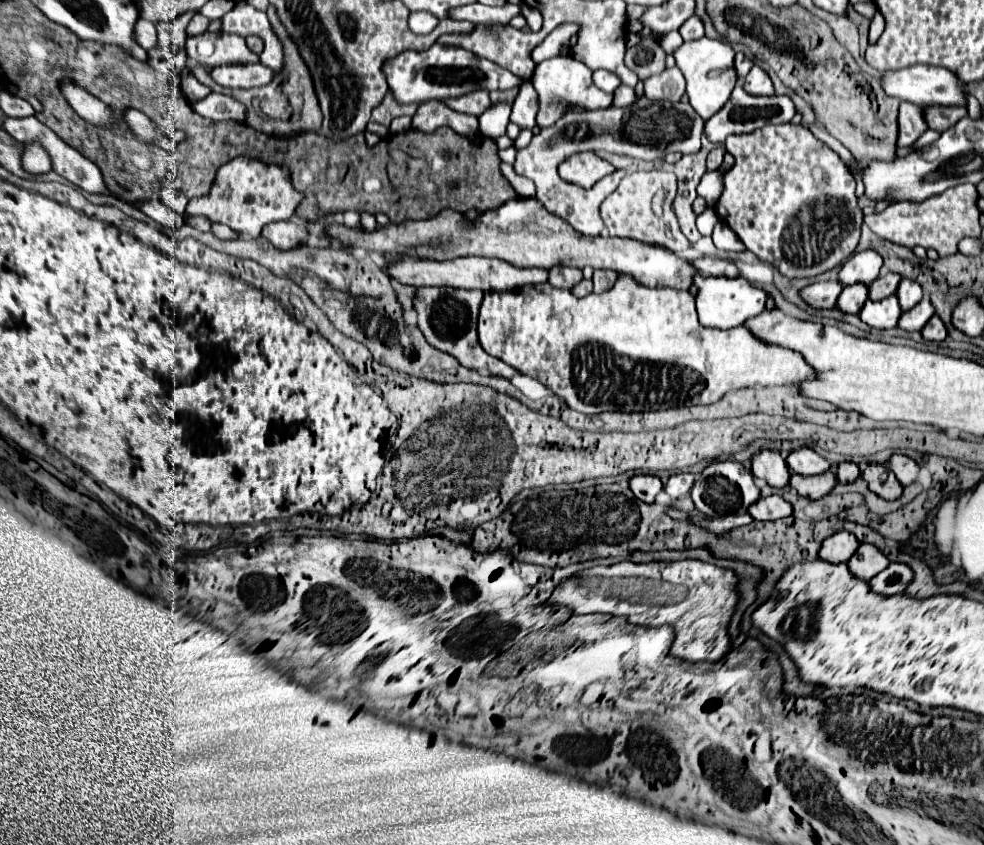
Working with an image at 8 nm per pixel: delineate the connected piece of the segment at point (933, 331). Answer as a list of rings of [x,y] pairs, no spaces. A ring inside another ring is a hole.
[[[932,316],[930,322],[922,328],[922,336],[924,336],[924,340],[942,342],[942,340],[948,336],[948,330],[946,330],[944,322],[942,322],[938,316]]]

